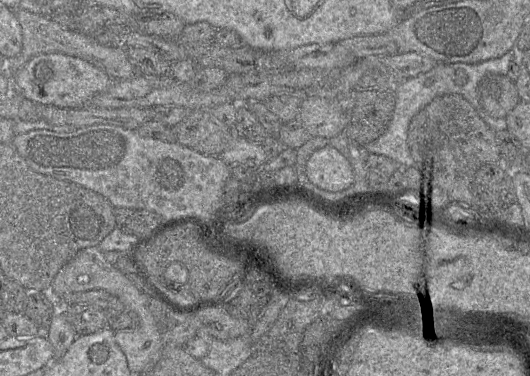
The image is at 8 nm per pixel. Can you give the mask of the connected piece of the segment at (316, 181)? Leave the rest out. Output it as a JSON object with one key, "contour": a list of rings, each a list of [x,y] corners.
{"contour":[[[331,146],[313,152],[306,162],[305,175],[312,185],[332,193],[344,191],[354,182],[351,164]]]}

